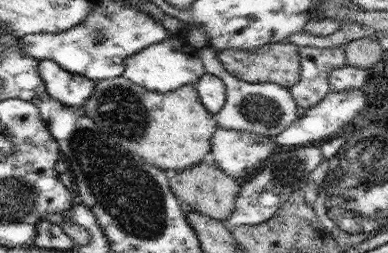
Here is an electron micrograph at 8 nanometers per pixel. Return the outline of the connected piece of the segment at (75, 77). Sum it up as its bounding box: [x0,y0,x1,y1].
[38,59,94,108]

